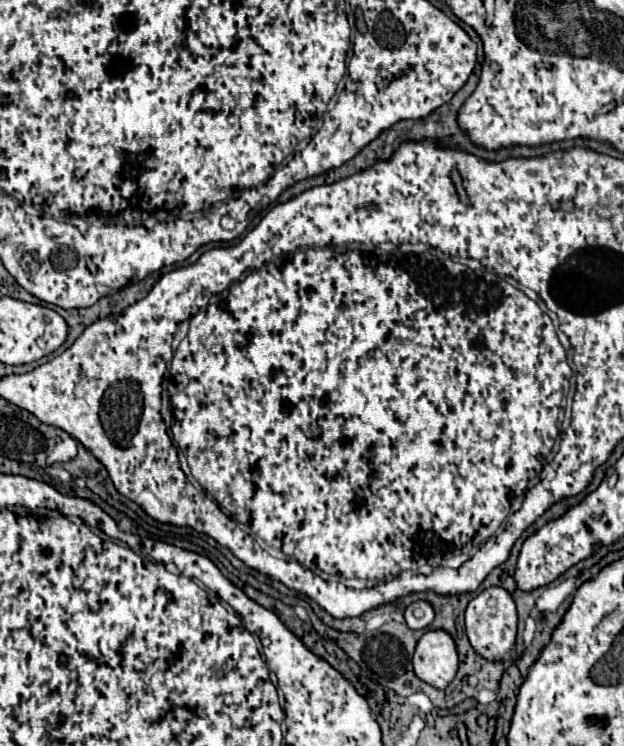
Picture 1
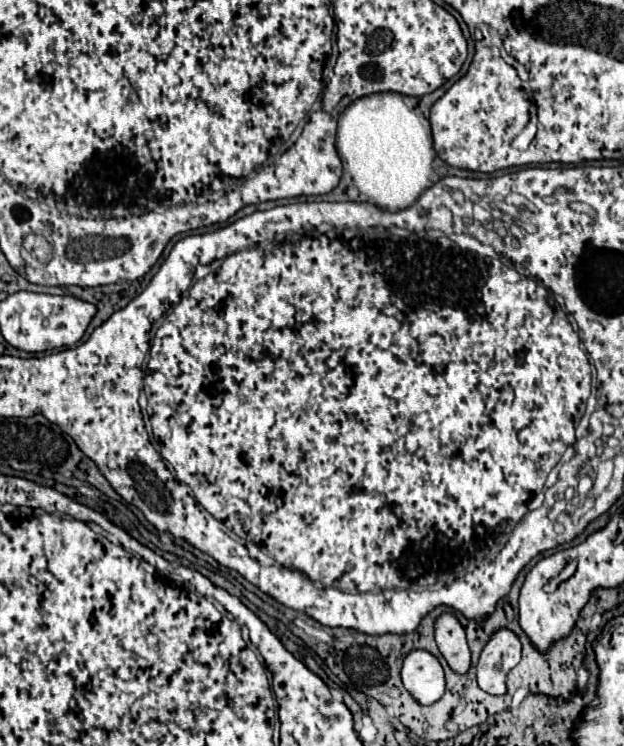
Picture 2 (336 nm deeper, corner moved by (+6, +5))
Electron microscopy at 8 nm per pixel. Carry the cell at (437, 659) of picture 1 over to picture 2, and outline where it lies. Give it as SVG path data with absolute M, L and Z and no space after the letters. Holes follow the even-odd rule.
M413 649L403 661L401 679L405 689L421 703L431 705L445 693L445 673L435 655L425 649Z

